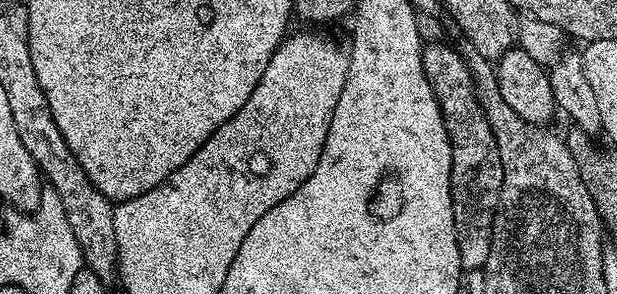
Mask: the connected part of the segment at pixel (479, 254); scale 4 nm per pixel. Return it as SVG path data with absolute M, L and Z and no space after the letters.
M434 42L425 47L422 52L422 67L430 82L432 92L440 104L440 112L444 124L448 128L448 140L452 144L452 176L450 191L452 192L452 212L454 227L460 248L460 264L463 271L481 271L488 260L488 252L492 248L492 228L494 213L498 211L498 201L504 180L504 168L500 164L500 152L496 148L496 136L492 136L492 128L488 124L488 116L484 116L484 108L480 108L478 97L474 91L474 81L470 69L466 67L466 59L457 49Z

